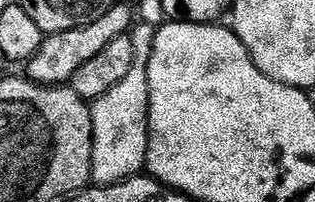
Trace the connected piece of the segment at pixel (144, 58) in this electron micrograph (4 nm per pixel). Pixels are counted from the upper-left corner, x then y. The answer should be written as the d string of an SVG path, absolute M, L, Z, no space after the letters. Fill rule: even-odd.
M138 22L132 28L133 44L135 45L135 65L131 65L127 77L115 85L115 89L103 93L103 97L92 100L93 113L93 177L97 185L123 183L127 179L140 176L146 170L145 158L149 148L149 62L153 52L154 24Z

